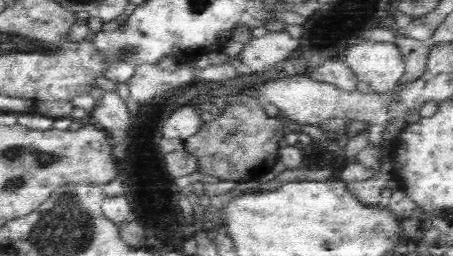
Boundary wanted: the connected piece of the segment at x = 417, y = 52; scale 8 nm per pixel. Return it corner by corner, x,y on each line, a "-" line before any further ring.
401,34
395,38
393,44
401,51
404,68
399,82
397,82
395,88
393,88
393,101
396,103
400,94
410,89
410,86
423,76
431,47
426,42
407,38
401,36

